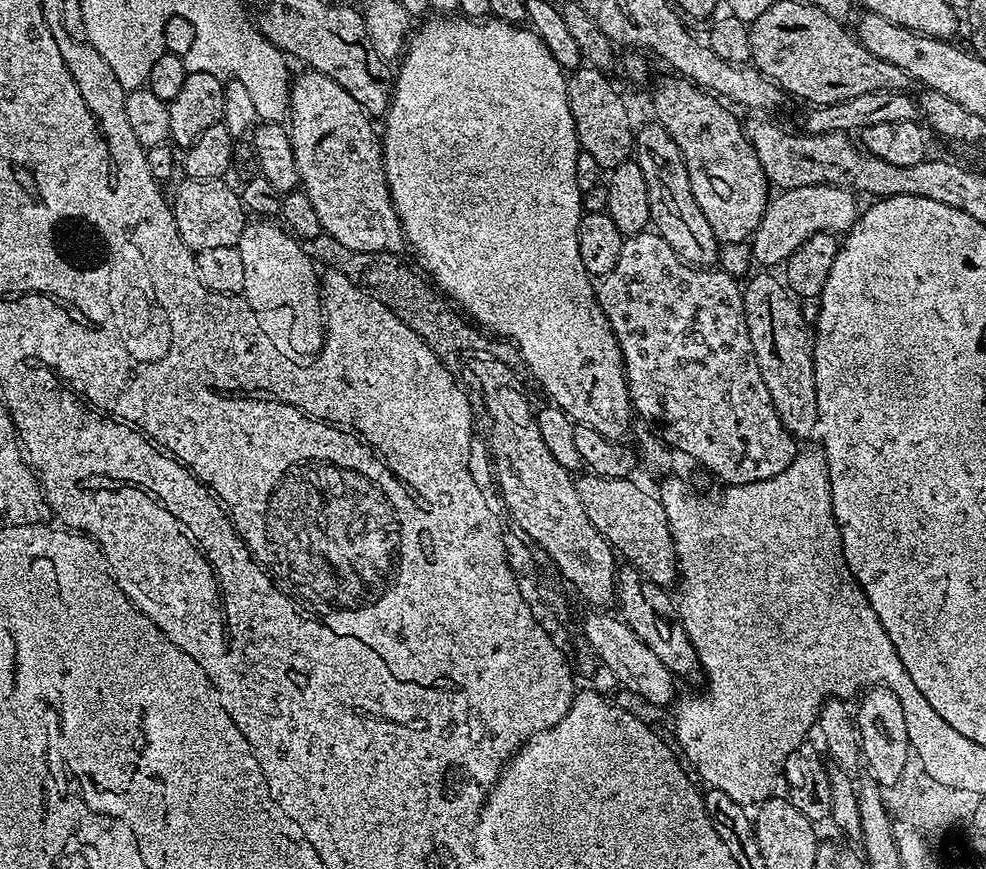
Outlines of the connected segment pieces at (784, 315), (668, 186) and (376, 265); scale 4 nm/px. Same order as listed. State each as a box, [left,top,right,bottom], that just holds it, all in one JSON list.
[[742,276,820,442],[634,123,718,265],[303,234,493,365]]

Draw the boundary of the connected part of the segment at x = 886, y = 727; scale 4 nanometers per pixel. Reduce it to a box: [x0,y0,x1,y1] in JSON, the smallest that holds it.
[854,686,910,789]

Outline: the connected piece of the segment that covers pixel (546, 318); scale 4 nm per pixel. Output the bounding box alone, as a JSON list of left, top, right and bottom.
[382,18,634,441]

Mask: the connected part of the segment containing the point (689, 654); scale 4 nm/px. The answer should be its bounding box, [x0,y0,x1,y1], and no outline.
[615,566,701,677]

